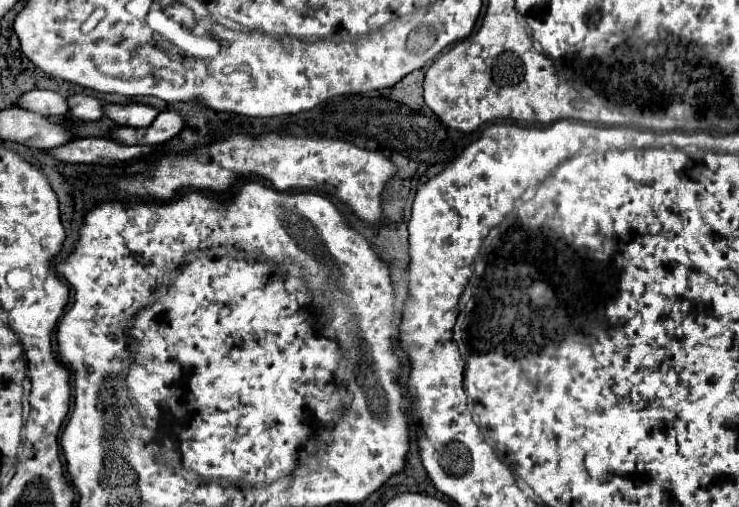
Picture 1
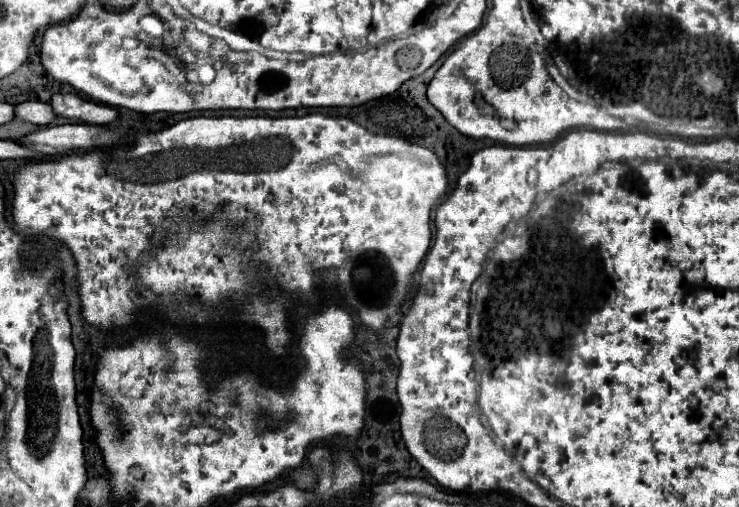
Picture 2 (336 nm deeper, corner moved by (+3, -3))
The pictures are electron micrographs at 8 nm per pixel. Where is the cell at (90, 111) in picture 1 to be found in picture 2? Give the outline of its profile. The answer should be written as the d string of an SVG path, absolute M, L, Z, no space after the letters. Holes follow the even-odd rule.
M22 102L16 106L16 118L32 122L36 126L48 126L56 114L50 104L44 102Z

